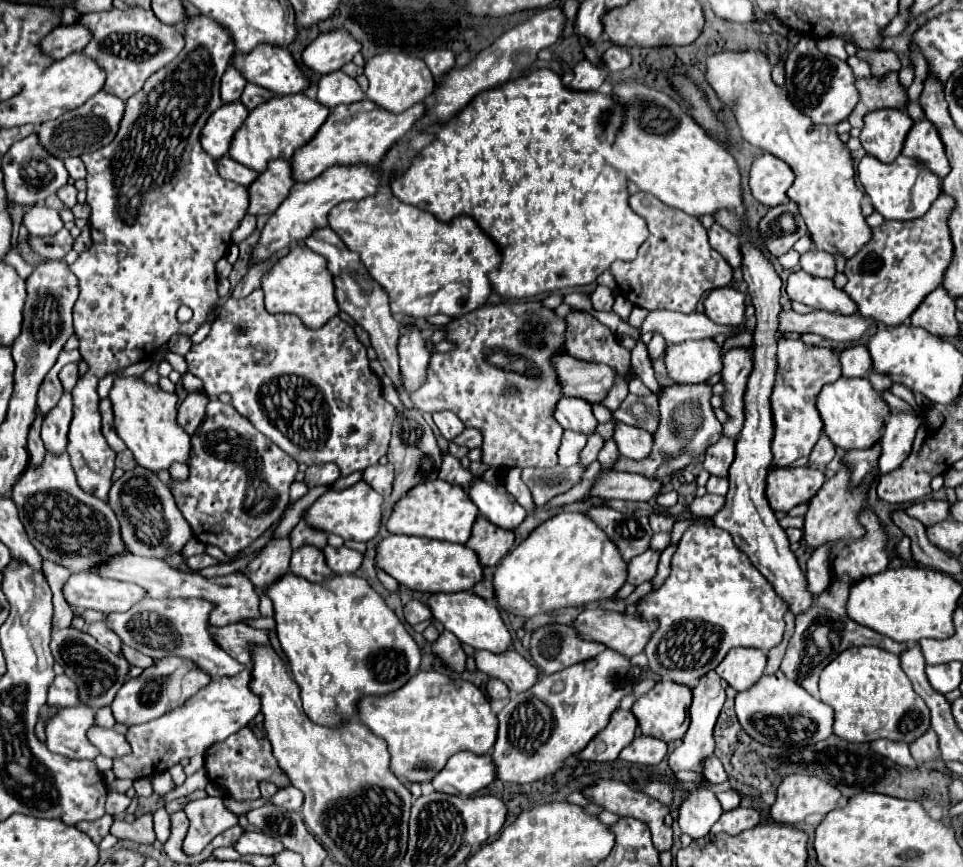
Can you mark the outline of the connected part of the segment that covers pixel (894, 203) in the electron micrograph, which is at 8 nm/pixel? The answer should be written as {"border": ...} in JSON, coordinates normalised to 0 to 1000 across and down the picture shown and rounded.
{"border":[[[898,179],[892,186],[890,200],[898,223],[904,227],[909,243],[913,243],[919,253],[931,253],[931,255],[952,253],[961,248],[961,243],[965,243],[969,230],[973,230],[975,225],[975,204],[969,202],[958,188],[944,183],[940,179],[934,179],[923,190],[915,188],[904,179]]]}

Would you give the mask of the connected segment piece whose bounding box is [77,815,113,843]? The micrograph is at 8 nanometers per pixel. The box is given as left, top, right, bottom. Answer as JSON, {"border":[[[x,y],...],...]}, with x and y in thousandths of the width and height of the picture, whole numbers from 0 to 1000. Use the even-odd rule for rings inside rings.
{"border":[[[107,940],[105,945],[99,945],[99,947],[84,947],[84,949],[80,949],[80,956],[88,958],[99,972],[105,972],[105,968],[113,961],[115,949],[117,949],[117,942],[115,940]]]}

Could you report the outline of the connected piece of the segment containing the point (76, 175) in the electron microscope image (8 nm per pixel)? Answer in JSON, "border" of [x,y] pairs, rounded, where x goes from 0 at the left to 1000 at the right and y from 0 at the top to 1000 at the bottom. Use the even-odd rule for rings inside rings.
{"border":[[[72,181],[72,183],[67,186],[67,193],[70,193],[72,202],[74,202],[78,209],[80,209],[80,206],[88,206],[88,190],[84,188],[82,181]]]}

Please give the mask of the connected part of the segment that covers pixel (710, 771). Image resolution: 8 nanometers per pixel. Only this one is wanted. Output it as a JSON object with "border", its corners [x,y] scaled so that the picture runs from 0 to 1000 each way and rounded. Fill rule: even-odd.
{"border":[[[740,871],[740,873],[736,873],[734,878],[732,878],[732,896],[734,896],[734,901],[740,901],[742,905],[755,905],[757,903],[757,894],[753,892],[753,887],[751,887],[751,882],[749,882],[749,878]]]}

